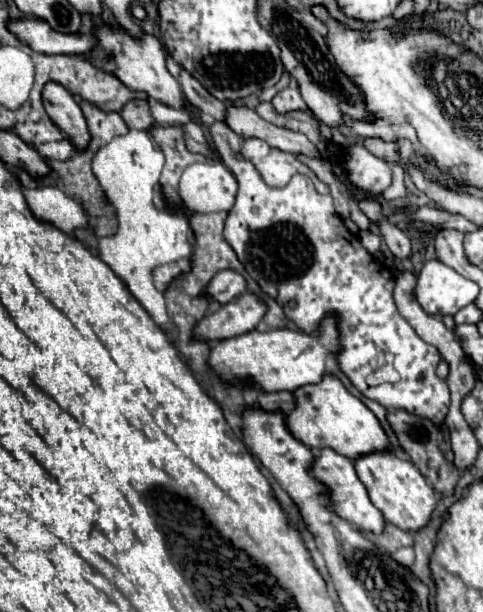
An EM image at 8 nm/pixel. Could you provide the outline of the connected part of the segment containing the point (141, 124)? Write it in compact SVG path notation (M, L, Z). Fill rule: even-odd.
M130 100L122 108L122 118L128 124L128 128L136 128L136 130L148 130L154 124L148 100Z

